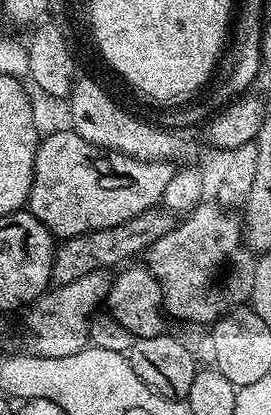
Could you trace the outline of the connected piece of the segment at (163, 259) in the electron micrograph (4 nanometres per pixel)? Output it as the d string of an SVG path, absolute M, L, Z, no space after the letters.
M204 200L187 215L181 226L168 230L160 239L153 241L150 246L150 269L158 280L164 297L164 309L169 315L181 318L184 322L217 322L229 310L247 303L252 289L254 273L252 256L242 237L242 222L235 213L229 212L222 206Z

